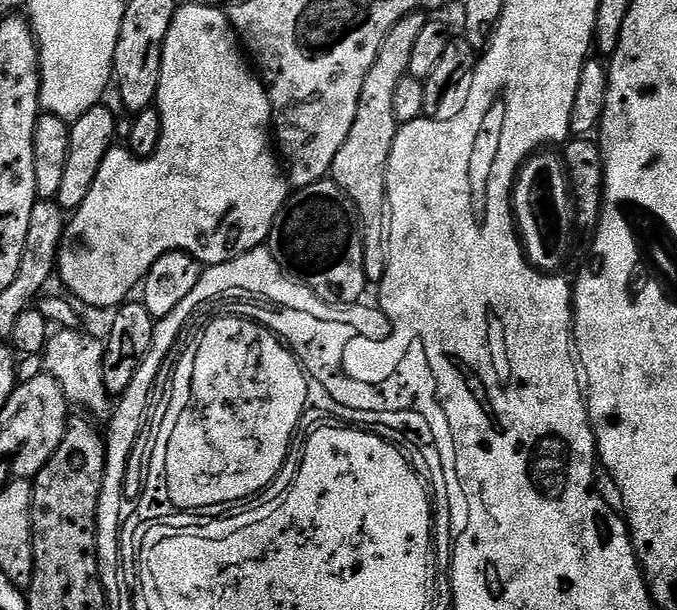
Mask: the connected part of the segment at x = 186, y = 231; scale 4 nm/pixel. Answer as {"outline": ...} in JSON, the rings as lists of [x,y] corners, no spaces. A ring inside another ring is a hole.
{"outline":[[[184,3],[177,7],[174,22],[170,22],[170,34],[166,34],[166,42],[162,50],[158,107],[162,118],[162,138],[154,154],[138,158],[133,152],[128,151],[127,147],[112,147],[106,154],[106,158],[102,158],[102,166],[98,166],[98,178],[94,178],[94,186],[90,186],[90,194],[86,194],[86,202],[82,202],[82,206],[75,208],[67,221],[56,262],[61,273],[72,272],[73,294],[71,295],[81,305],[84,303],[92,308],[109,308],[109,310],[119,308],[131,297],[128,295],[135,288],[137,291],[141,287],[150,266],[154,266],[154,262],[158,262],[158,258],[162,258],[162,254],[167,252],[185,252],[200,261],[201,265],[211,266],[225,264],[250,250],[261,247],[267,241],[268,235],[272,233],[274,222],[290,195],[290,185],[282,171],[281,161],[274,151],[273,141],[270,139],[270,133],[273,131],[272,107],[268,101],[267,87],[250,67],[236,31],[232,29],[232,24],[228,20],[228,13],[223,7],[211,8],[208,4]]]}

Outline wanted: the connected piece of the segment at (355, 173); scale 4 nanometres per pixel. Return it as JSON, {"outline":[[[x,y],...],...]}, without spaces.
{"outline":[[[423,11],[412,12],[386,34],[386,42],[382,42],[382,50],[378,50],[378,58],[374,66],[370,66],[366,82],[362,82],[362,98],[358,102],[358,114],[354,114],[354,126],[350,126],[350,138],[346,138],[342,150],[338,150],[330,173],[331,180],[356,207],[364,238],[364,273],[370,282],[383,278],[390,258],[386,174],[398,127],[394,118],[394,94],[398,91],[398,82],[408,75],[414,46],[422,35],[422,26],[428,22],[429,17]]]}

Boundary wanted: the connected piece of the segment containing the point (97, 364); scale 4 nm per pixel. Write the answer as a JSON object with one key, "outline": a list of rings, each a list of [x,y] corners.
{"outline":[[[56,330],[49,335],[48,344],[44,347],[42,359],[46,375],[54,378],[68,399],[69,405],[85,408],[93,421],[104,422],[112,415],[114,398],[106,390],[104,377],[105,341],[91,336],[85,330]]]}

